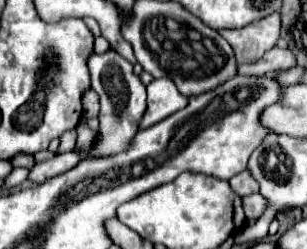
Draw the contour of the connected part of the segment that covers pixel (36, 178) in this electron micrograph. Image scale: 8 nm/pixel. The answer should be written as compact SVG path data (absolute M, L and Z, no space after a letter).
M60 153L60 155L54 155L52 159L48 159L48 161L42 161L42 163L36 163L32 169L30 169L30 173L28 173L28 179L32 181L32 183L36 183L36 185L40 185L40 183L44 183L46 179L52 179L52 177L56 177L56 175L60 175L60 173L66 173L66 171L70 171L72 167L76 167L82 159L80 159L82 155L78 155L78 153Z

